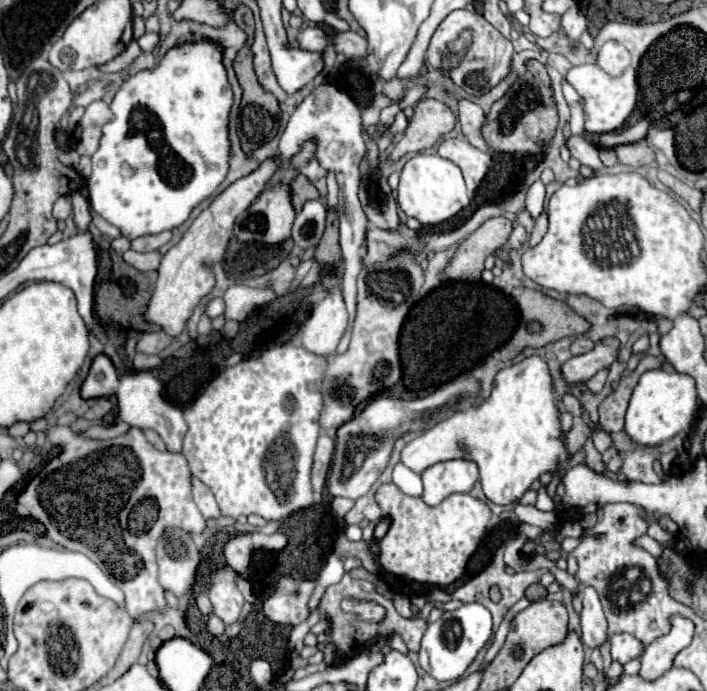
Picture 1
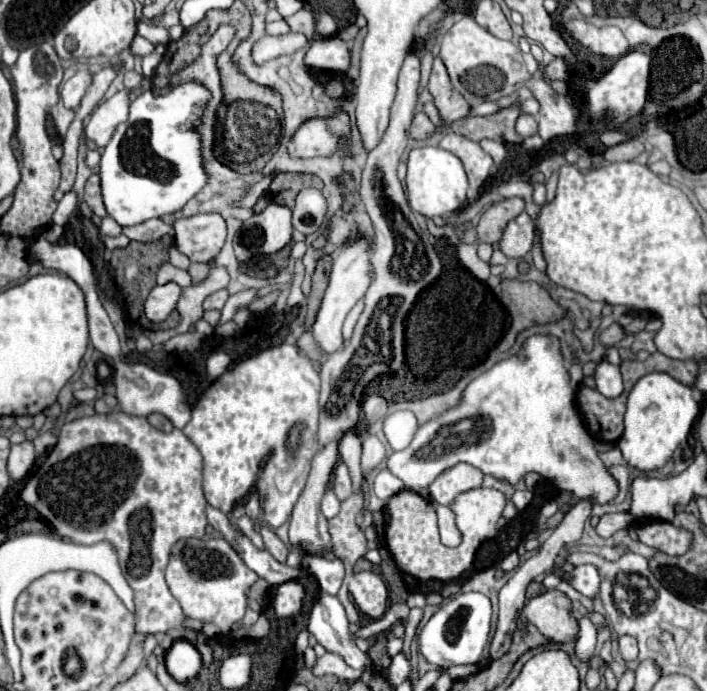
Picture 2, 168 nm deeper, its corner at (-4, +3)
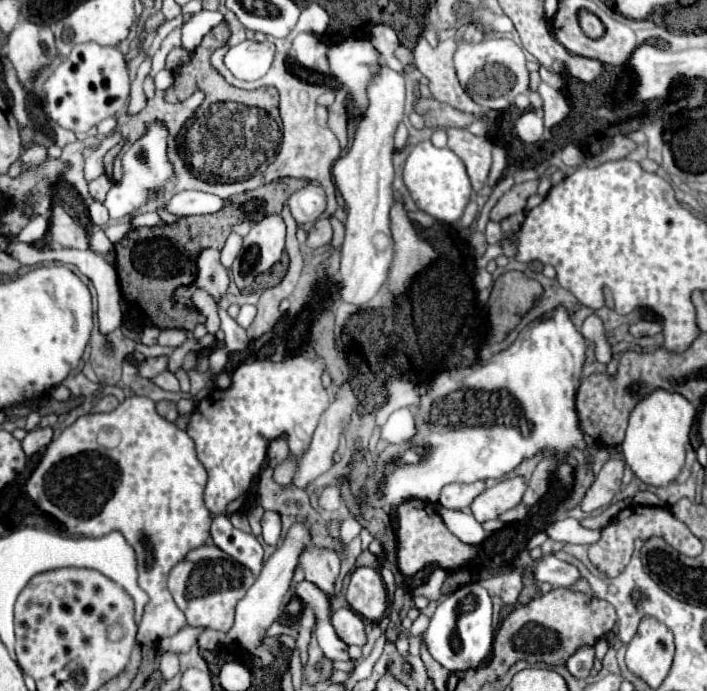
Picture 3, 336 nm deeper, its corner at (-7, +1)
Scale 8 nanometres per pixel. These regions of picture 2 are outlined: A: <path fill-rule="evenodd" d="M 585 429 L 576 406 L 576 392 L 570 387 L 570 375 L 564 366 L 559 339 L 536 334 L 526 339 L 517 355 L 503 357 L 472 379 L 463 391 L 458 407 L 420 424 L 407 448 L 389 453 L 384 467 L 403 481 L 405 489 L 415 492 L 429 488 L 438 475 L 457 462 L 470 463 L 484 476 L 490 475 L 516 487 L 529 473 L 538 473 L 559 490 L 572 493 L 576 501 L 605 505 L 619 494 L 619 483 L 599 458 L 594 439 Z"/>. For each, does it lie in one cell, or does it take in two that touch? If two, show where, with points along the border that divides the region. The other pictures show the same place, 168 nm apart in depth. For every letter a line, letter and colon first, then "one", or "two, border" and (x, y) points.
A: one

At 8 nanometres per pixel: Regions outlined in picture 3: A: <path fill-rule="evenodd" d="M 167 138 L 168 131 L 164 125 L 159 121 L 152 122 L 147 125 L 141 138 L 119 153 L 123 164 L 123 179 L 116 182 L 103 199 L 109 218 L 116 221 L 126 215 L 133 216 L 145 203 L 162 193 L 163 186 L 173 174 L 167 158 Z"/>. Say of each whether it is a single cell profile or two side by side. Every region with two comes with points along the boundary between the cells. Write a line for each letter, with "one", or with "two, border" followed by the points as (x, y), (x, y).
A: one

